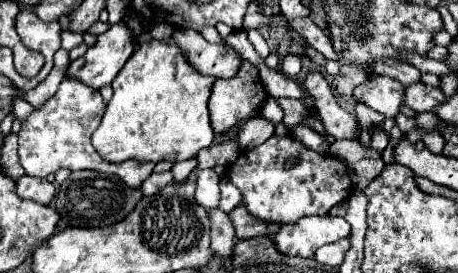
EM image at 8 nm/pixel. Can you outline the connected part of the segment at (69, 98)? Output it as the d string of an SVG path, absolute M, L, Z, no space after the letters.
M63 79L59 91L51 99L47 99L41 107L37 107L35 113L31 113L25 121L21 121L19 159L25 173L31 177L47 177L49 173L55 173L61 167L67 167L71 171L95 169L95 171L115 173L121 181L125 181L125 185L139 189L141 183L153 173L151 163L143 163L135 159L123 163L109 163L101 159L91 145L91 135L95 127L99 127L103 113L105 113L105 103L99 91L75 79Z

